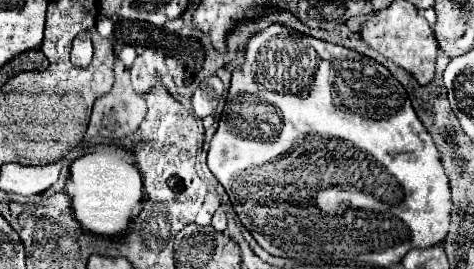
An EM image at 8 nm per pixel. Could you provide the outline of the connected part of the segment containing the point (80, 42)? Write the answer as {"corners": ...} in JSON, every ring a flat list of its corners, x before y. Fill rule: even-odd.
{"corners":[[82,32,74,38,74,46,72,46,72,64,74,66,88,66,90,60,92,60,92,40,90,40,90,34,88,32]]}

